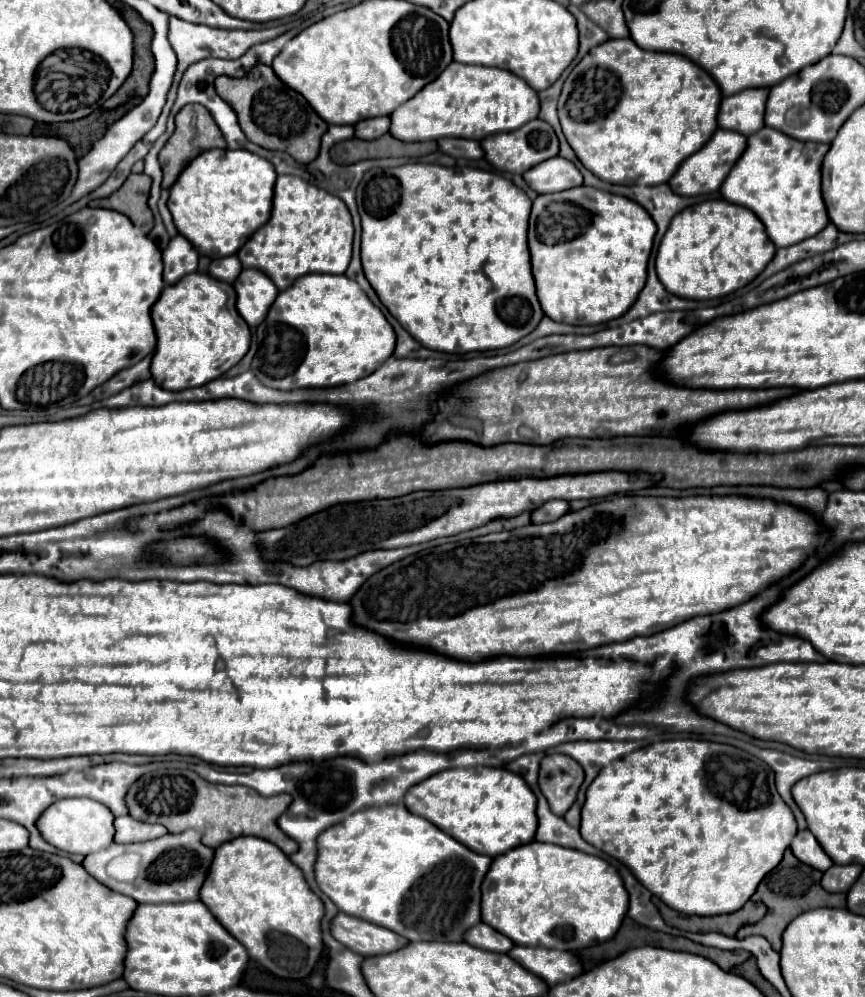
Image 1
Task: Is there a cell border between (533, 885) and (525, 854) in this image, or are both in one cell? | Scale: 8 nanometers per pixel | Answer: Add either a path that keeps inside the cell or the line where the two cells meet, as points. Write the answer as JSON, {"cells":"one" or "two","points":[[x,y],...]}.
{"cells":"one","points":[[529,870]]}

